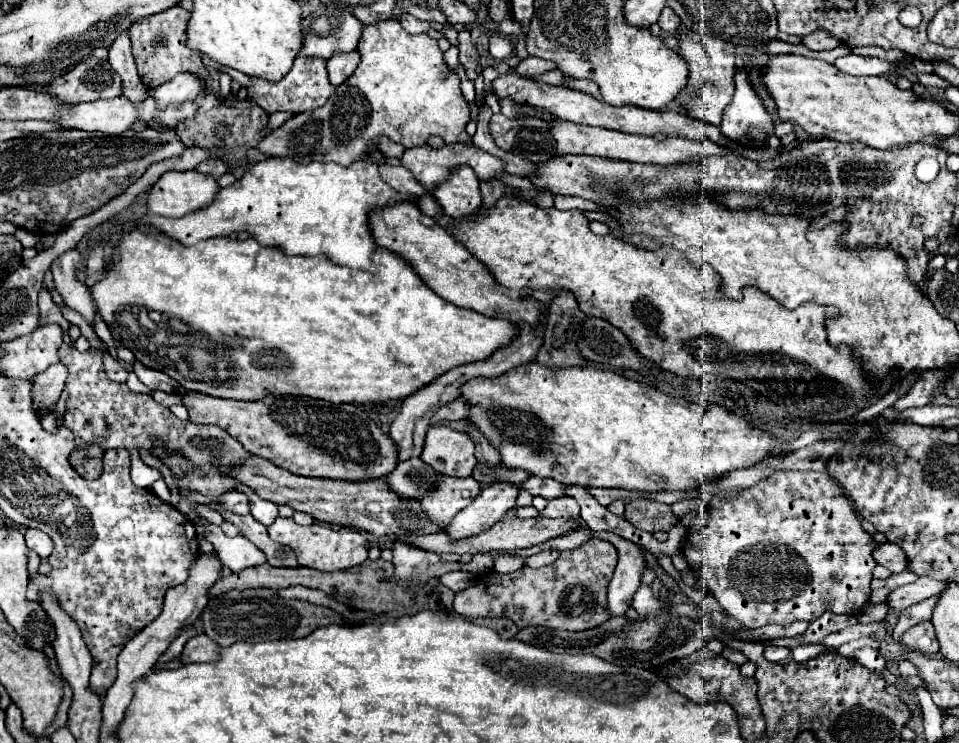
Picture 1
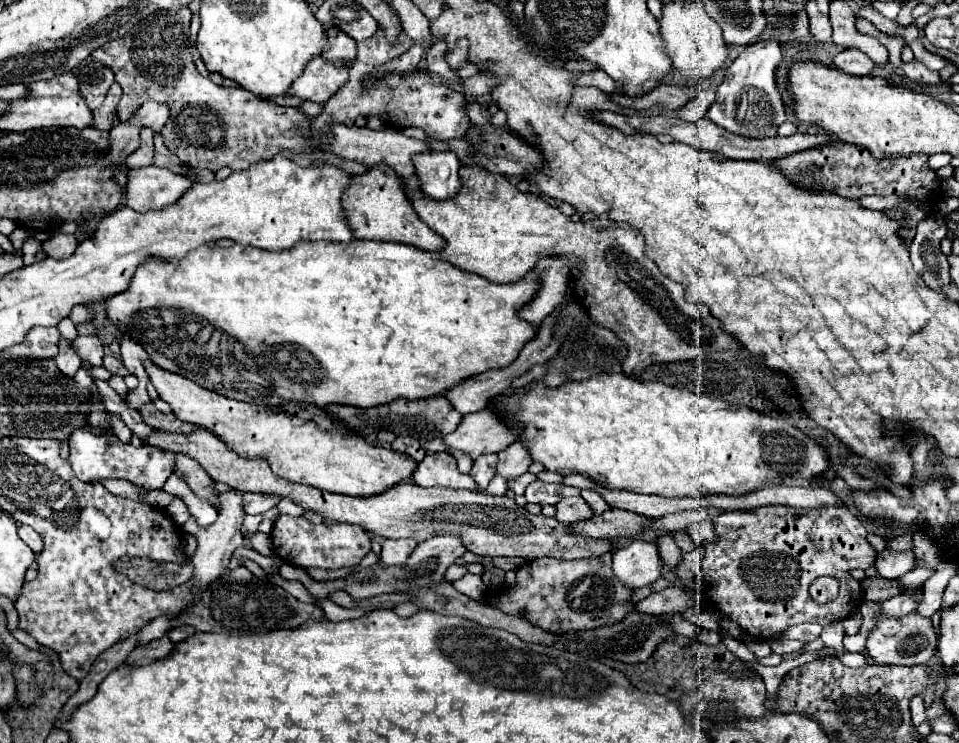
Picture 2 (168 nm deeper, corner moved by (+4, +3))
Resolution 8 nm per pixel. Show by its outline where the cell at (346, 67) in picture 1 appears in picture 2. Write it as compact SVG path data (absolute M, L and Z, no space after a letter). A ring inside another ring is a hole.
M328 27L328 49L324 53L326 61L338 61L338 59L354 59L356 57L356 41L348 37L344 31L336 27Z

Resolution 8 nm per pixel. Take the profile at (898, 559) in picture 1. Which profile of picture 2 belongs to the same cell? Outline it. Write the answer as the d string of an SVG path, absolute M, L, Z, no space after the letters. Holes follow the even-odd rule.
M884 549L878 559L876 559L876 569L878 573L884 577L884 579L900 579L904 577L908 571L914 569L914 553L912 551L902 551L902 553L896 553L896 551L890 551L890 549Z

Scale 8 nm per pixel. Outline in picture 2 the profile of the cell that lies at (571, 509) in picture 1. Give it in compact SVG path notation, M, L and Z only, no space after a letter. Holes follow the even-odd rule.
M578 495L578 497L566 497L558 503L558 521L562 523L574 523L574 521L584 521L588 517L594 517L594 511L590 505Z

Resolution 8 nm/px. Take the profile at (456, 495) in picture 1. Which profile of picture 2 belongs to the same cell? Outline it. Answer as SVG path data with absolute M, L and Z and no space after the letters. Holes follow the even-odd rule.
M428 453L414 473L414 483L420 487L450 487L476 491L476 481L470 475L458 471L456 459L450 453Z

